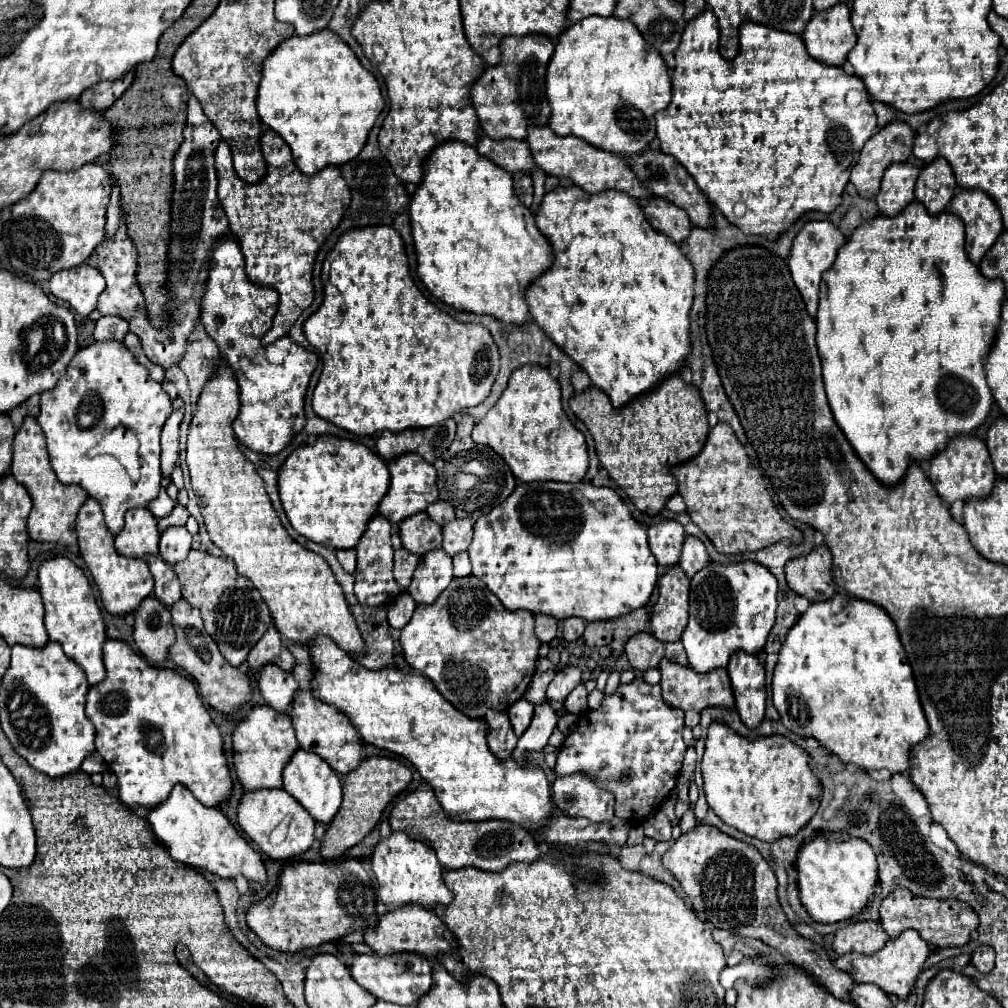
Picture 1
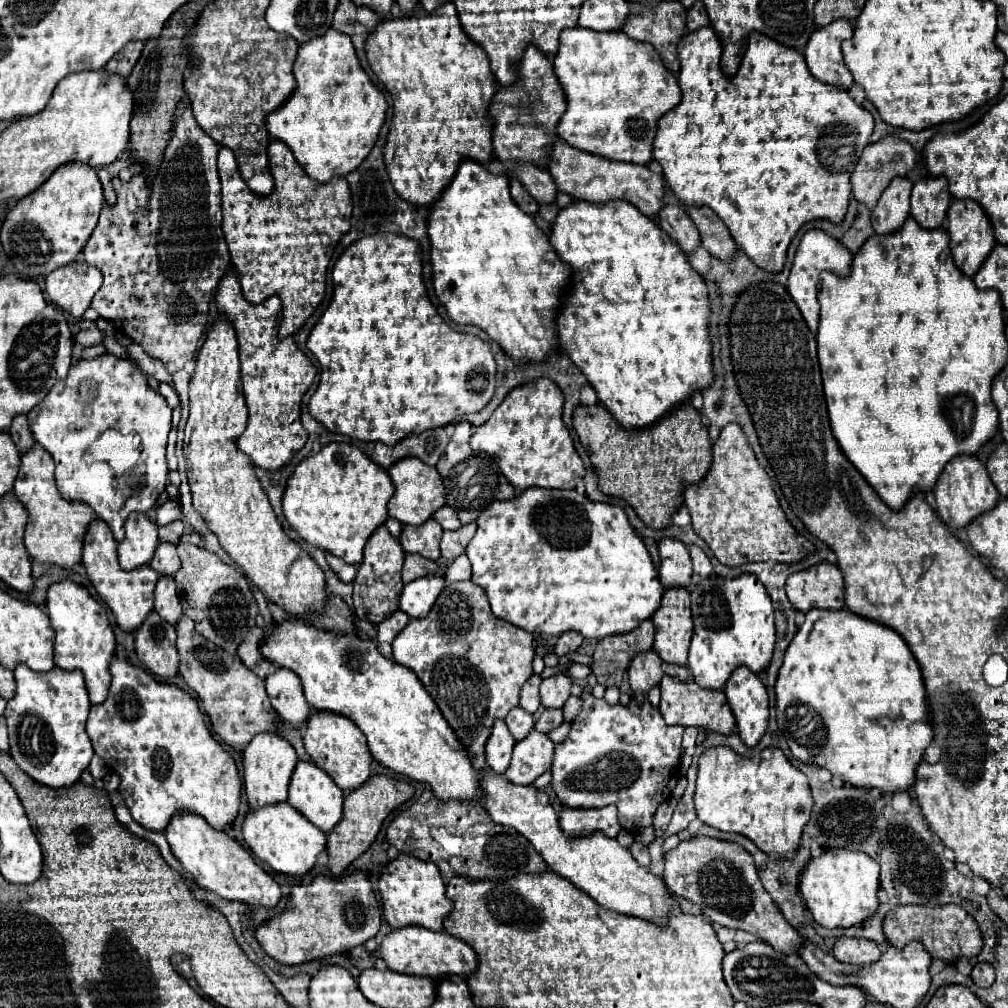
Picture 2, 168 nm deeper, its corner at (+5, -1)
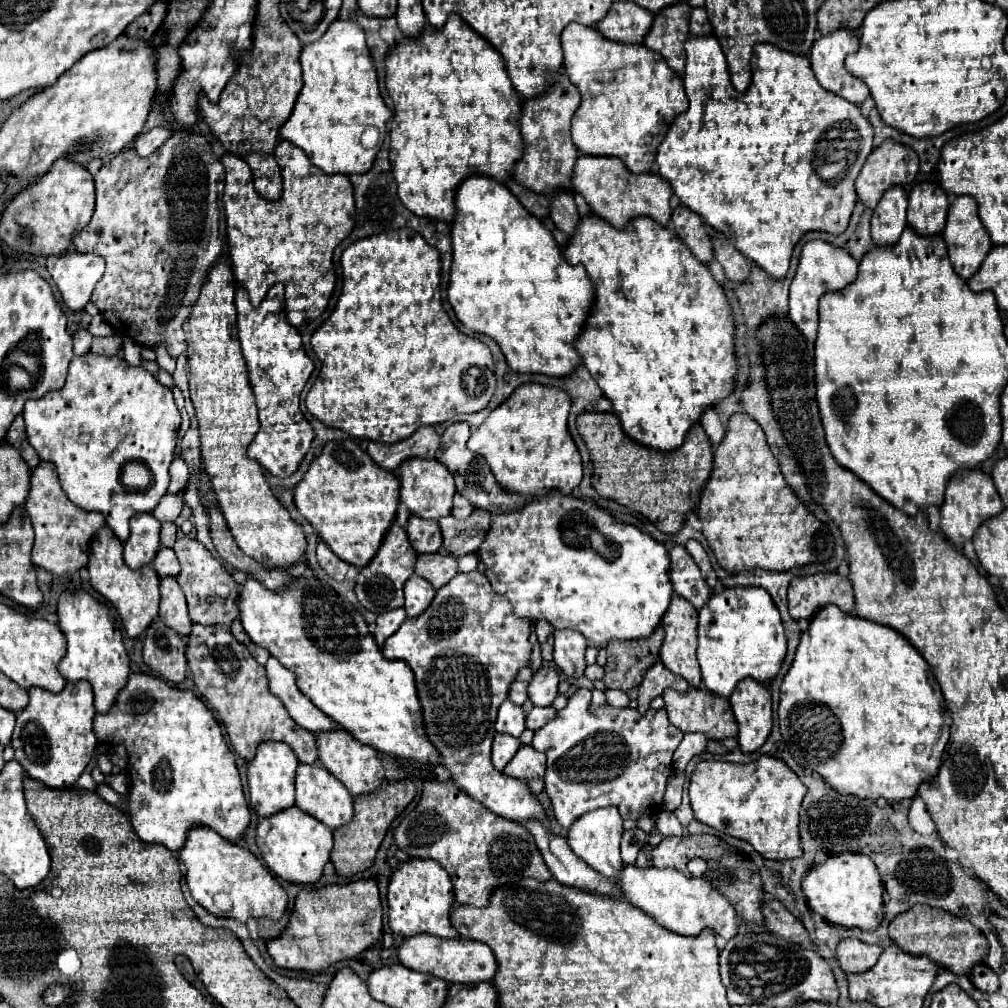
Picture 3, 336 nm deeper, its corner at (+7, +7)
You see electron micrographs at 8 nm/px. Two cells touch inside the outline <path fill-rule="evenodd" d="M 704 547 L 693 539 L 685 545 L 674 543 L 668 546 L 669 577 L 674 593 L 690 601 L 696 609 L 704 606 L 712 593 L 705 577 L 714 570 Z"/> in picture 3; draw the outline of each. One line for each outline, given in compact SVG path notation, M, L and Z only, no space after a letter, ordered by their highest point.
M693 539L685 542L685 548L695 560L698 568L700 568L701 574L703 574L703 577L708 577L714 570L712 568L711 559L704 547L705 546L703 546L702 543Z
M680 543L669 545L668 554L669 577L674 593L690 601L696 609L700 609L712 593L700 568L686 550L685 545Z

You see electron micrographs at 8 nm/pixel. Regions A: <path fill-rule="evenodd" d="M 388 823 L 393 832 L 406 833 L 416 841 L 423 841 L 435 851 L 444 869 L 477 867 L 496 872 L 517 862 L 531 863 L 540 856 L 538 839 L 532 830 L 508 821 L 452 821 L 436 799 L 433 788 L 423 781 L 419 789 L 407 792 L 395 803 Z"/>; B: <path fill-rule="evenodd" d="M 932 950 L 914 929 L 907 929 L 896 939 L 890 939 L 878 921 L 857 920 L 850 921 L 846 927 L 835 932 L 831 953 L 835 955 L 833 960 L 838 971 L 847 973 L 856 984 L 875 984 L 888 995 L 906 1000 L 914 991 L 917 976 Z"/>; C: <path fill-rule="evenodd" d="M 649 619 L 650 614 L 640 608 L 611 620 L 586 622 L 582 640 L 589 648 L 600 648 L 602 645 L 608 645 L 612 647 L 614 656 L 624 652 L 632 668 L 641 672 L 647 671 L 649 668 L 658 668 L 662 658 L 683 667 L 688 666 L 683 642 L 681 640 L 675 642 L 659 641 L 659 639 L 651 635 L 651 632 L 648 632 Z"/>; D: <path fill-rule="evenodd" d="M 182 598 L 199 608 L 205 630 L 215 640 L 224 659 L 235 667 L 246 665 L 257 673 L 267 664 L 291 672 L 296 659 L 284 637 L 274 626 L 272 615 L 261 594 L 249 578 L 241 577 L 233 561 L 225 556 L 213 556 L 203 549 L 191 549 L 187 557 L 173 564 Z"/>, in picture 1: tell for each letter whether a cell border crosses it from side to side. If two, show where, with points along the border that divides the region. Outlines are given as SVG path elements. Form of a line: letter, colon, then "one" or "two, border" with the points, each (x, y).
A: one
B: two, border (889, 938), (875, 952), (866, 954), (864, 952), (849, 951), (835, 956)
C: two, border (647, 630), (639, 631), (632, 635), (624, 644), (624, 651)
D: two, border (273, 624), (266, 629), (250, 649), (245, 659), (246, 664)

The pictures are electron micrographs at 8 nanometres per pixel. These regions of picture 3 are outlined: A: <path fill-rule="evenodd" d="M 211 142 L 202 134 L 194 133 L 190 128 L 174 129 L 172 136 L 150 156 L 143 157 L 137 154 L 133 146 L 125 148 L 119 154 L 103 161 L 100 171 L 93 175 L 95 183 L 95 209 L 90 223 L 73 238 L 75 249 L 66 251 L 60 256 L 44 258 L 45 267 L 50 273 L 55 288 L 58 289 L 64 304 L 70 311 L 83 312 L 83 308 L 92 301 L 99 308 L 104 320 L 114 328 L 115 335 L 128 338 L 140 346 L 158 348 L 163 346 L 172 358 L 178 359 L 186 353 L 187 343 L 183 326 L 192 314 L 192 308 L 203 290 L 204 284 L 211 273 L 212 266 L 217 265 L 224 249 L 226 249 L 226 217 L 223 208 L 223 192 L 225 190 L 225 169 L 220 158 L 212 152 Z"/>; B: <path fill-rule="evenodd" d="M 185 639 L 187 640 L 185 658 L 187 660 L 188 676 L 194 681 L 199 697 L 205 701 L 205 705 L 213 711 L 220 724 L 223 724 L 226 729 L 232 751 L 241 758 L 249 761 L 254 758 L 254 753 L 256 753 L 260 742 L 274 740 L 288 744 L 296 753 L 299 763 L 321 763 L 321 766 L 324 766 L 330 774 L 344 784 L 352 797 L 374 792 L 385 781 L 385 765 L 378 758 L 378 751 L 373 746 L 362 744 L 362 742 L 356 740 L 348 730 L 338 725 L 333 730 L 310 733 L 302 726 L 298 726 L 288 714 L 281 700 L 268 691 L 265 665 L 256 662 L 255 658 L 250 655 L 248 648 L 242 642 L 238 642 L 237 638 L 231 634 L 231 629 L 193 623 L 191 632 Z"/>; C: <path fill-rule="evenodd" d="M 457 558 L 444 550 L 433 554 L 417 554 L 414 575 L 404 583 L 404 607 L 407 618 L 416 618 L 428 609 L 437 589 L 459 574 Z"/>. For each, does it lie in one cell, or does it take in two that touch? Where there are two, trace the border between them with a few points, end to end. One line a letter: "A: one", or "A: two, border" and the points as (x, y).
A: two, border (74, 249), (96, 253), (104, 260), (104, 270), (93, 287), (90, 294), (91, 300)
B: two, border (315, 733), (314, 741), (318, 761)
C: two, border (414, 575), (417, 574), (424, 577), (436, 589)

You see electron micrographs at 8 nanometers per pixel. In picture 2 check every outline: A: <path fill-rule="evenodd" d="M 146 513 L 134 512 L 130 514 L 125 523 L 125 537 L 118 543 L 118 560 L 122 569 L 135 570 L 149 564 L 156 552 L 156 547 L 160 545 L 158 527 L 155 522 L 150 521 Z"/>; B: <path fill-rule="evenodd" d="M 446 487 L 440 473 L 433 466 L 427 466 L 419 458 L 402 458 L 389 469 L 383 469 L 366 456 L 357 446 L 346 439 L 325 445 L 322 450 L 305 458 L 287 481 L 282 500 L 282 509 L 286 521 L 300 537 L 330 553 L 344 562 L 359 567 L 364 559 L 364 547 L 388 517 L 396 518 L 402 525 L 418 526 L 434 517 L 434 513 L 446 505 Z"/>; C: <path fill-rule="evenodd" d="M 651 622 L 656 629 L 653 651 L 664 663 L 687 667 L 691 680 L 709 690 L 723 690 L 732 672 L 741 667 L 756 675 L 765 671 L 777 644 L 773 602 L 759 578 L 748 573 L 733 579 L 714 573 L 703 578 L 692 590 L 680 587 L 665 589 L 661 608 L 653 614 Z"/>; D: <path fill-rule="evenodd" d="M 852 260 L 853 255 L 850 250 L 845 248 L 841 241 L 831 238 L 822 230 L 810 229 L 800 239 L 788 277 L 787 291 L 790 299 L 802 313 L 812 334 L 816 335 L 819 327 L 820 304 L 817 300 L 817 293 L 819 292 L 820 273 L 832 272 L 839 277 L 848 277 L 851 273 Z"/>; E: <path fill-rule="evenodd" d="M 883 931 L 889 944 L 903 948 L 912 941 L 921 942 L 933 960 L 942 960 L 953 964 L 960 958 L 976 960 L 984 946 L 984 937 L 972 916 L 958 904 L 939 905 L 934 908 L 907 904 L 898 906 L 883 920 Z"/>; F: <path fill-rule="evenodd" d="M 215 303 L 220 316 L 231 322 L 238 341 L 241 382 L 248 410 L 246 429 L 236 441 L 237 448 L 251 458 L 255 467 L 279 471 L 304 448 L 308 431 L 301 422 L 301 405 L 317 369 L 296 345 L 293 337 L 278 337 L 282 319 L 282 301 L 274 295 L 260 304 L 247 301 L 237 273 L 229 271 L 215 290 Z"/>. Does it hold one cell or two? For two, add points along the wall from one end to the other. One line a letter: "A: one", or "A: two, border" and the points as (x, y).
A: one
B: two, border (387, 469), (394, 488), (393, 494), (386, 505), (389, 516)
C: two, border (690, 590), (688, 592), (693, 629), (687, 653), (688, 667)
D: one
E: one
F: one

